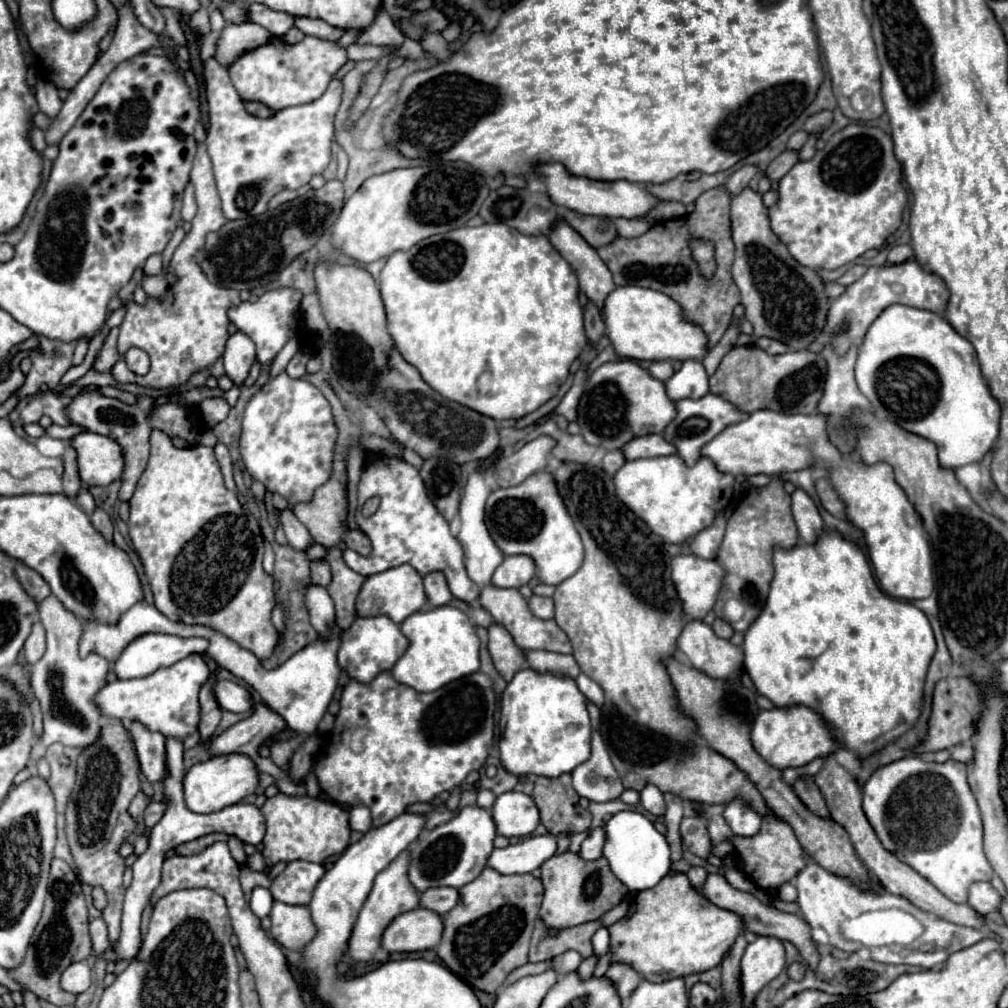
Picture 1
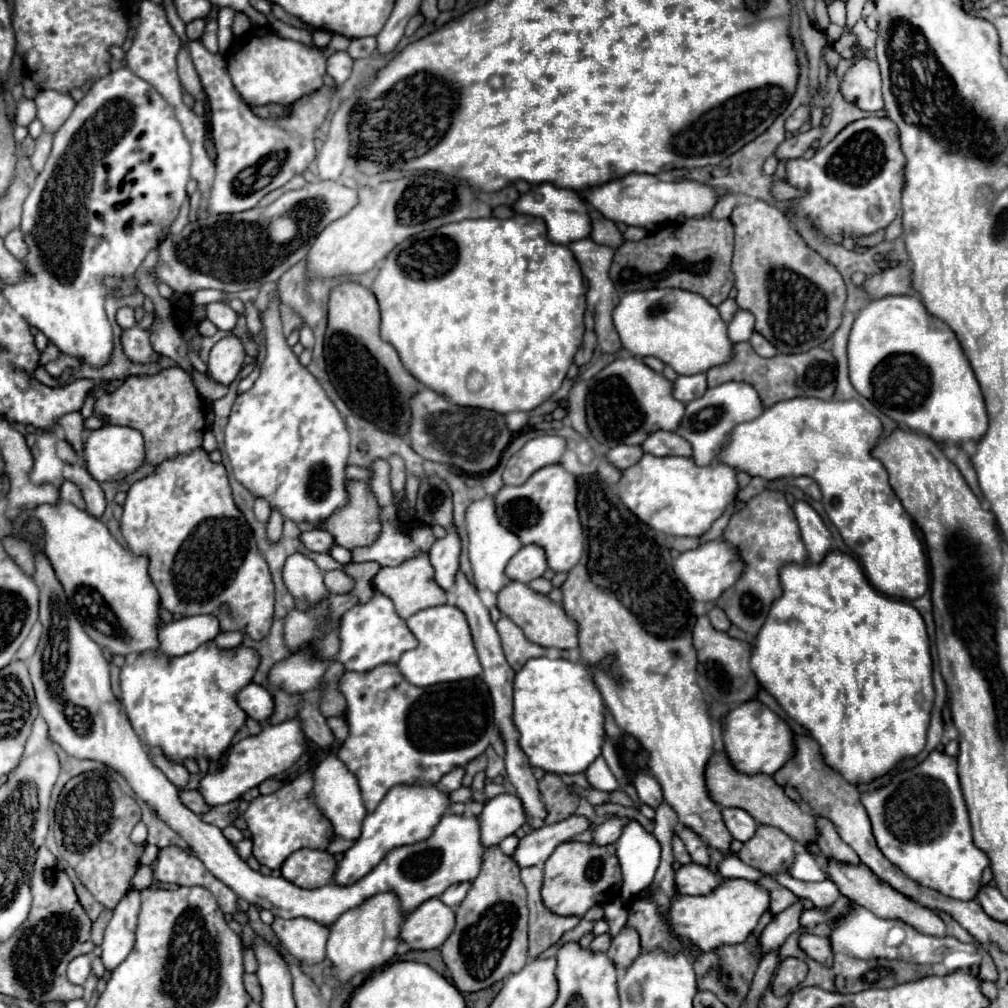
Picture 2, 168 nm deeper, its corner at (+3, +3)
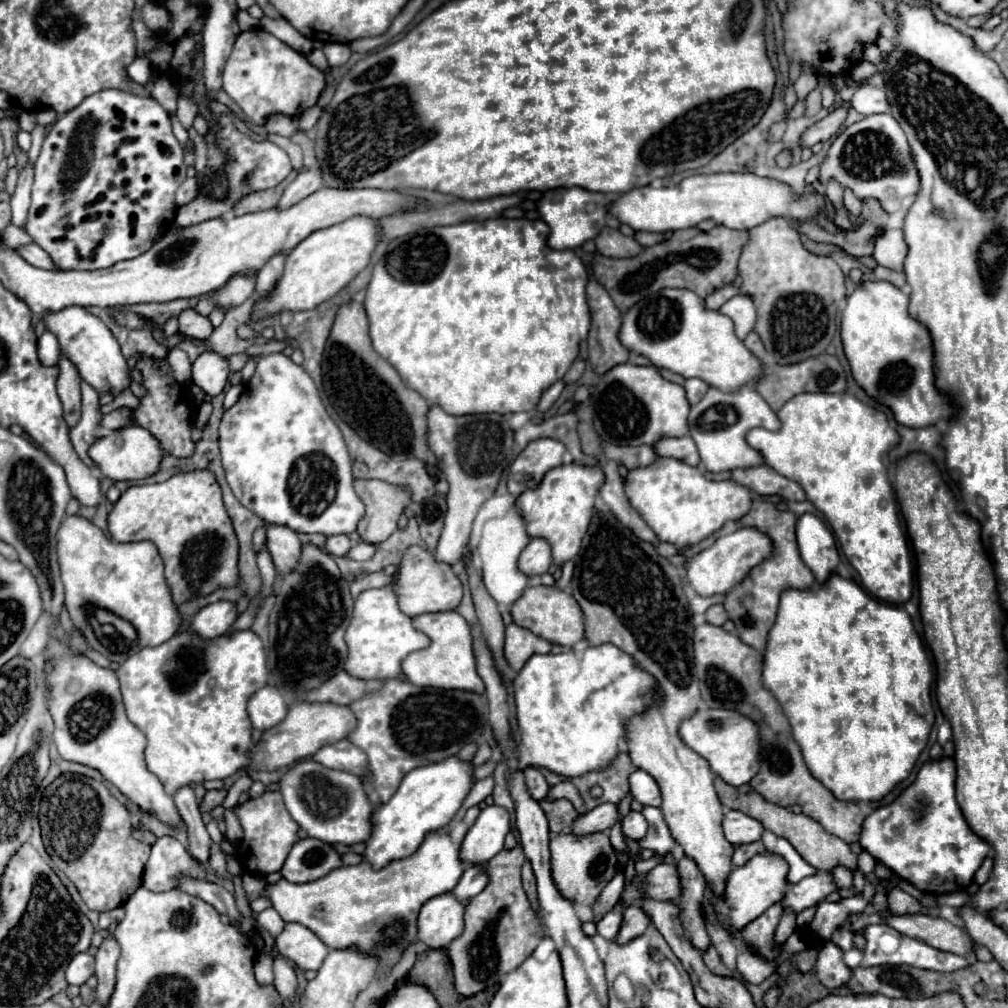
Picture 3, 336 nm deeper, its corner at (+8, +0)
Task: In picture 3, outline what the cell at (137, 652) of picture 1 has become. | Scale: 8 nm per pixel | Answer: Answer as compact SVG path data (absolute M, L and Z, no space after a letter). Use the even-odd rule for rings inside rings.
M219 601L219 603L203 607L191 619L187 633L197 635L201 639L215 639L219 635L225 635L235 619L237 619L237 605Z

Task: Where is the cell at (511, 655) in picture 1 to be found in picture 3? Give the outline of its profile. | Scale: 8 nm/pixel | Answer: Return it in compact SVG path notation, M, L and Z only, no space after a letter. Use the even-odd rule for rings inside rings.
M515 623L507 625L503 655L515 673L525 665L525 661L533 653L549 653L549 651L551 651L551 643L533 635L529 629L523 629Z

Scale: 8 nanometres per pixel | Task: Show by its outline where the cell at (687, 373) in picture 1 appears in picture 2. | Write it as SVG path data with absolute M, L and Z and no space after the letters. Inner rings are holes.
M692 374L692 376L678 376L674 382L674 396L688 404L700 398L706 392L706 374Z

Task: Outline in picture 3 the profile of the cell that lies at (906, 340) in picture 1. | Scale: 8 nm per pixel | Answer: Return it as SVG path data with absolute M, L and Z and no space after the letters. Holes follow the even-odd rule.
M887 281L861 283L843 309L841 339L857 385L877 403L889 407L905 427L929 427L955 415L955 407L935 387L931 333L907 313L909 297Z

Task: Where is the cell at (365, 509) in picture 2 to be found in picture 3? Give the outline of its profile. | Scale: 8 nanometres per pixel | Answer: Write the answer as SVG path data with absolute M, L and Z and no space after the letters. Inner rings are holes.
M355 479L353 487L365 503L365 515L357 525L361 541L371 545L383 543L397 529L397 519L409 503L409 493L375 479Z

